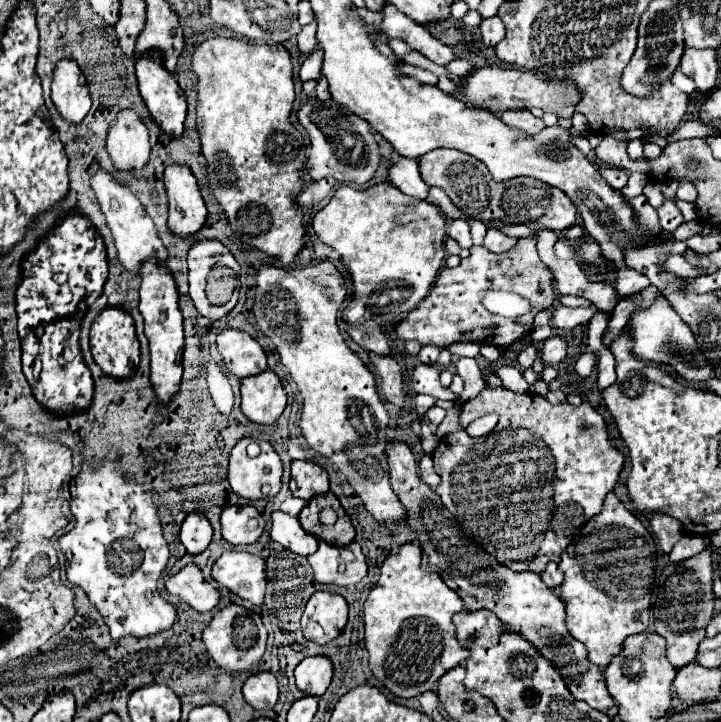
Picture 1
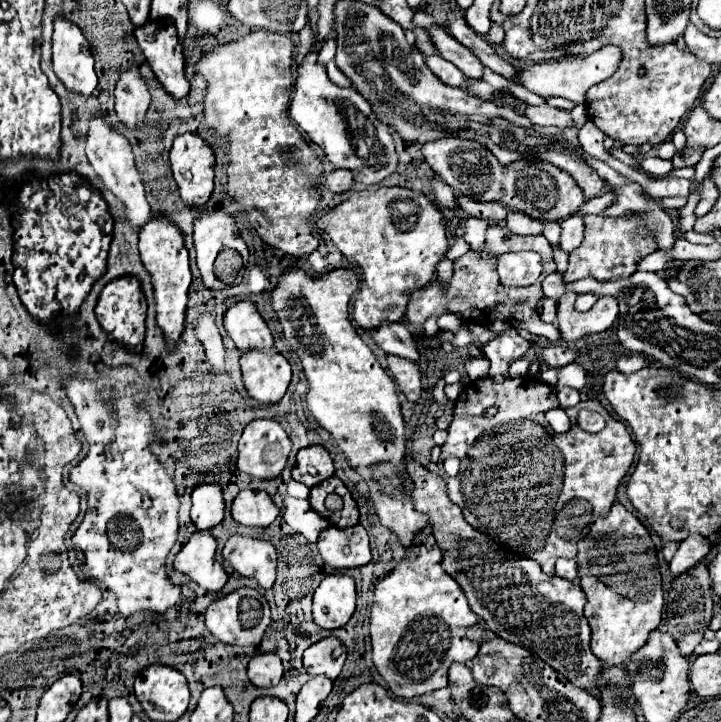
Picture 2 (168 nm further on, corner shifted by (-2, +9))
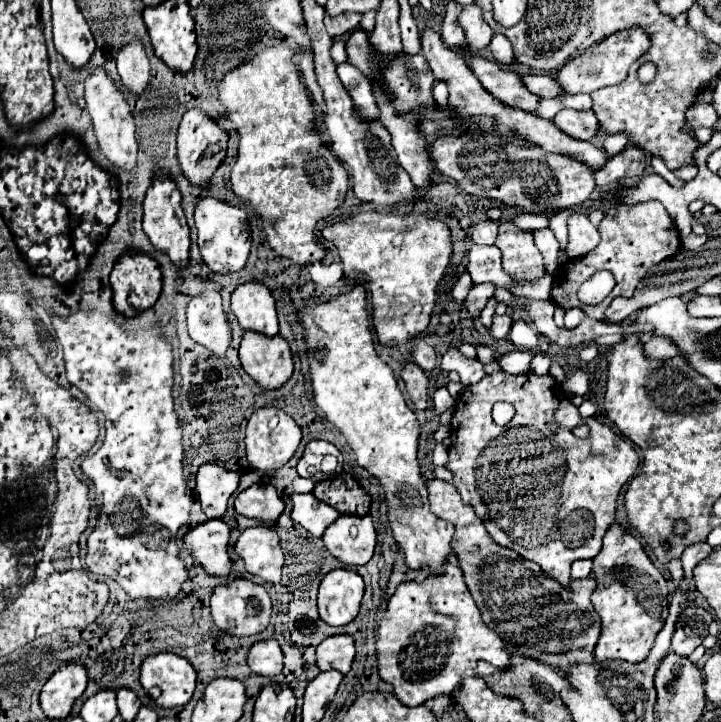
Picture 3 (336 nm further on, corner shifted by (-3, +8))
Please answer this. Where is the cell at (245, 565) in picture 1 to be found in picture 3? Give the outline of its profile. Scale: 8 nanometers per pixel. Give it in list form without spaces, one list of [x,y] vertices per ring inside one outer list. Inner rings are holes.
[[[271,526],[247,528],[239,536],[235,552],[243,558],[249,574],[259,576],[261,580],[271,584],[277,584],[281,580],[285,556],[279,546],[279,536]]]

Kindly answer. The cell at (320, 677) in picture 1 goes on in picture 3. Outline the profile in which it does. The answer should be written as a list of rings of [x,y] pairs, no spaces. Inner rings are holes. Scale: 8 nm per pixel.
[[[329,636],[317,646],[317,666],[319,670],[339,670],[347,674],[355,658],[355,642],[351,636]]]

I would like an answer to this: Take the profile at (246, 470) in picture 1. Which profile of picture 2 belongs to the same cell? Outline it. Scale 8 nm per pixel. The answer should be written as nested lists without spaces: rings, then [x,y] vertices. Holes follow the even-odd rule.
[[[252,421],[238,443],[238,471],[264,481],[274,479],[284,469],[290,449],[288,433],[278,421]]]

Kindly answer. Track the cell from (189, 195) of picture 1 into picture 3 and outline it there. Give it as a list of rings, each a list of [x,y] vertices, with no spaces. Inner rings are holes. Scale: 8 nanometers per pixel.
[[[193,108],[193,110],[187,110],[183,114],[181,126],[177,130],[177,150],[179,150],[177,156],[179,156],[181,168],[183,168],[183,172],[191,184],[203,186],[211,180],[211,176],[215,174],[215,170],[219,168],[219,164],[225,158],[227,138],[229,138],[227,130],[219,128],[217,122],[209,114],[205,114],[203,110]]]

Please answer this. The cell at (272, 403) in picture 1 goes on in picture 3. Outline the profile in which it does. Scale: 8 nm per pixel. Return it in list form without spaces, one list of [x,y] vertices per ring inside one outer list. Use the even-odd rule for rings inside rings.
[[[245,332],[239,358],[243,370],[263,388],[279,388],[293,374],[291,350],[281,334],[261,336],[261,332]]]

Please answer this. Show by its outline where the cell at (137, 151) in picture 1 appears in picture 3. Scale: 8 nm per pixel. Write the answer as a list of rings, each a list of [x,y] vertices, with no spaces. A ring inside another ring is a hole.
[[[133,38],[129,44],[125,44],[119,50],[117,56],[117,70],[121,74],[123,84],[135,92],[141,94],[149,82],[149,58],[143,48],[143,42]]]

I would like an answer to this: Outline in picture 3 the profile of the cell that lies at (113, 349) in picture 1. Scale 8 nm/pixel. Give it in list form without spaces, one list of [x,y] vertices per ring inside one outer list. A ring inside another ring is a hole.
[[[125,252],[111,272],[113,306],[123,316],[135,316],[155,304],[161,292],[161,270],[145,252]]]

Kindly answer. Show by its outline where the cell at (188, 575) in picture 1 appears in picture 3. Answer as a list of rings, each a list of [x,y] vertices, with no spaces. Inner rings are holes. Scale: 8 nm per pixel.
[[[213,518],[209,522],[203,522],[195,528],[191,528],[183,542],[191,546],[193,558],[211,574],[211,576],[227,576],[231,572],[231,558],[227,554],[229,546],[229,534],[231,528],[219,520]]]

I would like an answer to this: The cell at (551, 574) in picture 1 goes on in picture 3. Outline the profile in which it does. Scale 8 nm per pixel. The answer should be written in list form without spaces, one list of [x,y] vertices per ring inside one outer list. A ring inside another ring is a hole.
[[[577,560],[577,564],[573,562],[571,578],[587,578],[591,574],[591,568],[593,568],[593,560]]]

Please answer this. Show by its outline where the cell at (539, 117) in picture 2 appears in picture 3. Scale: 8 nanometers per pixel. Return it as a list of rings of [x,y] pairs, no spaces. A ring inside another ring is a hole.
[[[561,110],[555,118],[553,124],[561,128],[565,134],[577,138],[577,140],[591,140],[597,136],[601,130],[599,120],[595,118],[593,110],[587,112],[577,112],[577,110]]]

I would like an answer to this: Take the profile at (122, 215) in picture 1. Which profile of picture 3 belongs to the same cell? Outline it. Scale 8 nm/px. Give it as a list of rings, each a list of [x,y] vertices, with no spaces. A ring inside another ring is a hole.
[[[103,66],[95,68],[87,80],[85,80],[85,102],[87,110],[93,118],[95,136],[99,142],[99,150],[121,170],[135,172],[135,160],[137,160],[137,140],[135,140],[135,122],[131,108],[127,100],[123,98],[123,92],[117,88],[113,78],[107,74]]]

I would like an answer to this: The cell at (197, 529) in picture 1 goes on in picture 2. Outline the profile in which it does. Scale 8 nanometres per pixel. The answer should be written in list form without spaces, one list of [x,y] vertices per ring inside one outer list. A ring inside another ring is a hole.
[[[202,483],[192,491],[192,523],[198,531],[210,531],[224,519],[224,501],[218,485]]]

